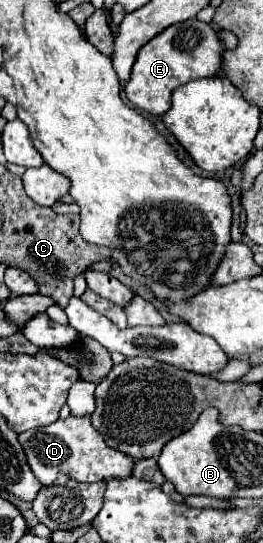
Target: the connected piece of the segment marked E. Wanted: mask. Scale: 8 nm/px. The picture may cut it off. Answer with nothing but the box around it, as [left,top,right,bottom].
[124,20,224,116]

